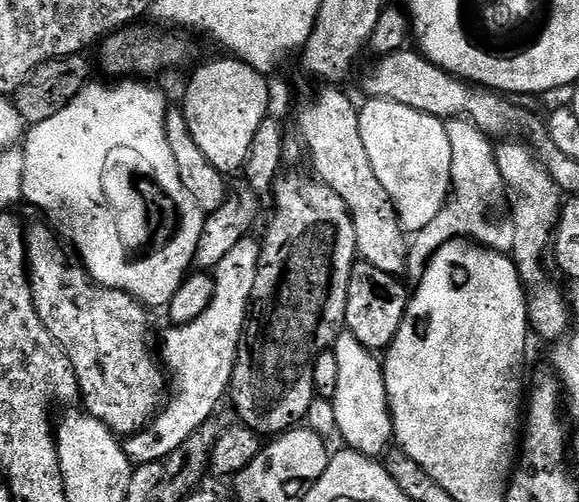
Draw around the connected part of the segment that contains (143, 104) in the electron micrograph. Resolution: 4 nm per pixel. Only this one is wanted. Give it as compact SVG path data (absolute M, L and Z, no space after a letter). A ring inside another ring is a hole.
M89 81L55 117L50 117L41 123L31 124L27 128L28 136L24 139L22 150L24 152L24 180L22 189L24 199L32 202L33 205L52 217L51 222L58 228L59 234L78 251L77 256L84 269L96 283L106 288L116 288L119 291L134 296L144 304L145 308L152 307L167 308L168 303L178 293L182 281L187 279L194 267L196 250L198 249L198 237L202 237L202 225L206 218L205 212L197 207L193 199L188 196L188 190L182 185L182 177L178 177L178 161L174 161L174 153L170 153L170 141L166 141L166 129L164 122L170 110L168 99L156 87L147 87L144 81L116 81L113 87L107 87L104 83ZM48 143L56 143L60 147L60 155L52 151L52 155L40 155L36 159L36 147L44 147L48 151ZM123 147L133 147L150 160L152 167L160 176L160 183L167 188L170 195L177 198L180 211L183 212L183 234L176 238L176 242L170 244L170 250L163 255L156 255L156 258L148 259L147 262L139 262L137 266L128 263L128 257L124 255L125 246L118 243L116 233L112 231L112 225L108 219L100 217L102 207L96 203L100 199L100 175L104 152L111 154Z

